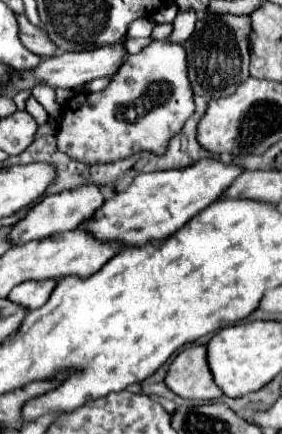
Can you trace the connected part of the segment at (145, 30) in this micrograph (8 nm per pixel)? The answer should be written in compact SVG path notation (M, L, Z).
M150 16L140 18L140 20L134 20L128 26L128 34L126 36L132 36L132 38L148 38L148 36L152 36L154 26L156 26L156 22Z

